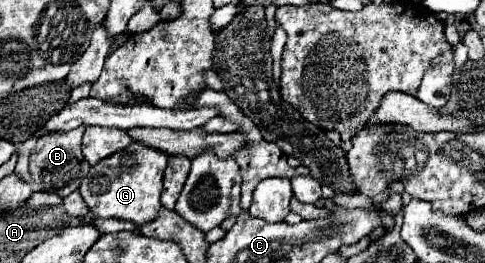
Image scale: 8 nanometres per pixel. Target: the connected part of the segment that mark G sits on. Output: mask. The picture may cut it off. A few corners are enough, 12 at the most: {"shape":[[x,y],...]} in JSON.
{"shape":[[129,145],[81,181],[95,217],[151,223],[163,153]]}

